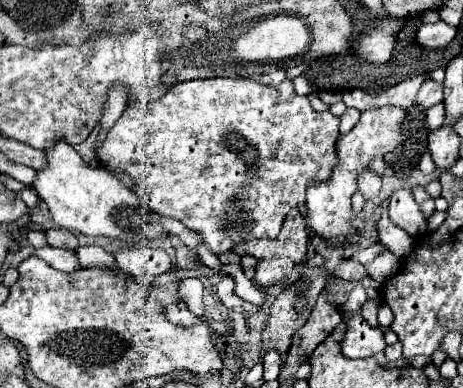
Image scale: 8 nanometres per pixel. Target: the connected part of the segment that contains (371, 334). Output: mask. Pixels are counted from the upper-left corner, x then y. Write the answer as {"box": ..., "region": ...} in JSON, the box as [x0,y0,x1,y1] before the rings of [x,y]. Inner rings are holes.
{"box":[341,314,385,358],"region":[[[351,314],[345,324],[347,330],[341,340],[341,354],[345,358],[367,358],[385,350],[383,330],[371,328],[361,314]]]}

